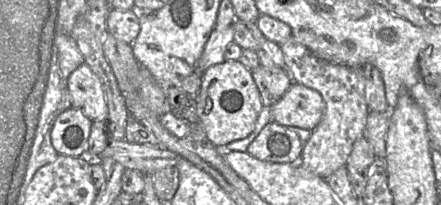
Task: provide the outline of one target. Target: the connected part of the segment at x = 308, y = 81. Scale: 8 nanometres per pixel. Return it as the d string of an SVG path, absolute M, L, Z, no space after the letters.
M293 35L279 45L284 56L285 70L292 83L298 83L317 91L325 102L325 112L320 123L312 130L310 139L303 145L301 166L315 175L326 179L340 167L345 167L354 142L364 136L369 109L365 100L365 80L361 67L348 67L318 58Z

